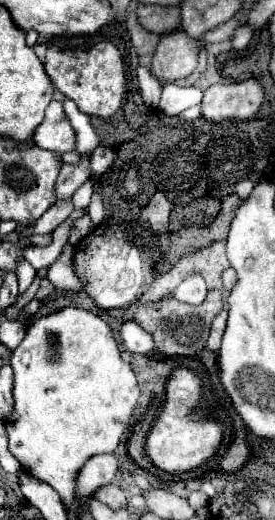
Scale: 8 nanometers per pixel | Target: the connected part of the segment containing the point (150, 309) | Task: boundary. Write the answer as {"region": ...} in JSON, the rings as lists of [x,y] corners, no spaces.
{"region":[[[213,289],[207,293],[207,299],[201,305],[181,303],[175,297],[161,297],[151,303],[137,303],[135,321],[139,325],[143,325],[143,329],[147,329],[155,337],[155,351],[159,351],[167,357],[177,357],[177,355],[193,357],[205,349],[211,321],[221,309],[223,309],[221,291]]]}

